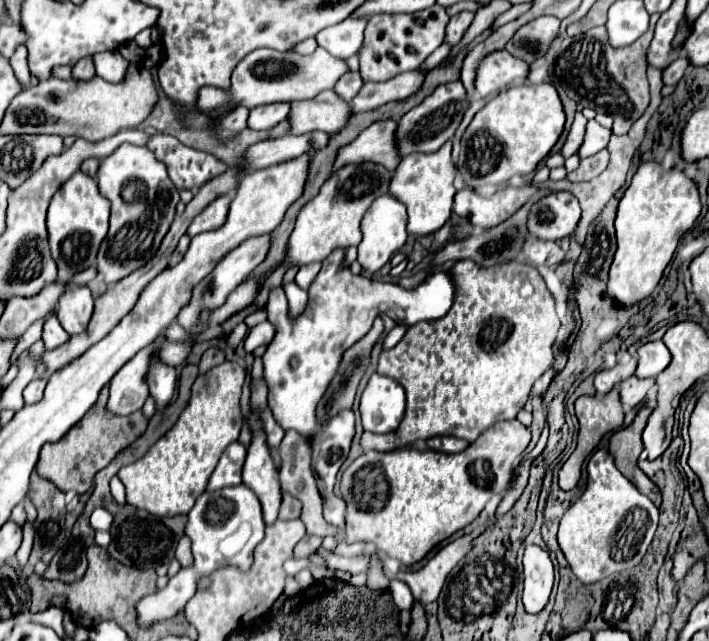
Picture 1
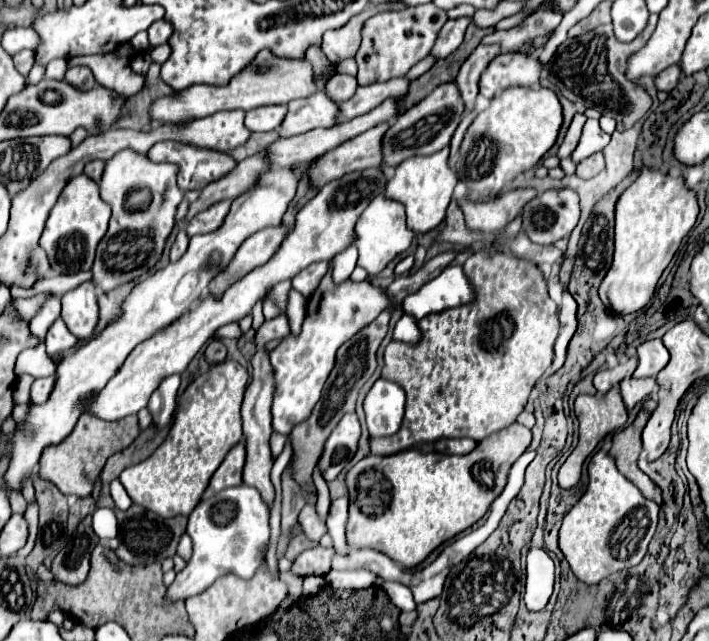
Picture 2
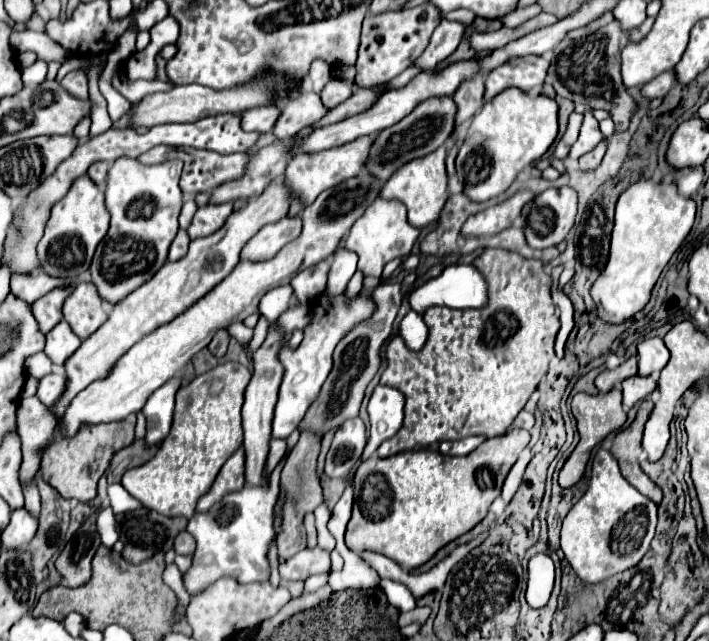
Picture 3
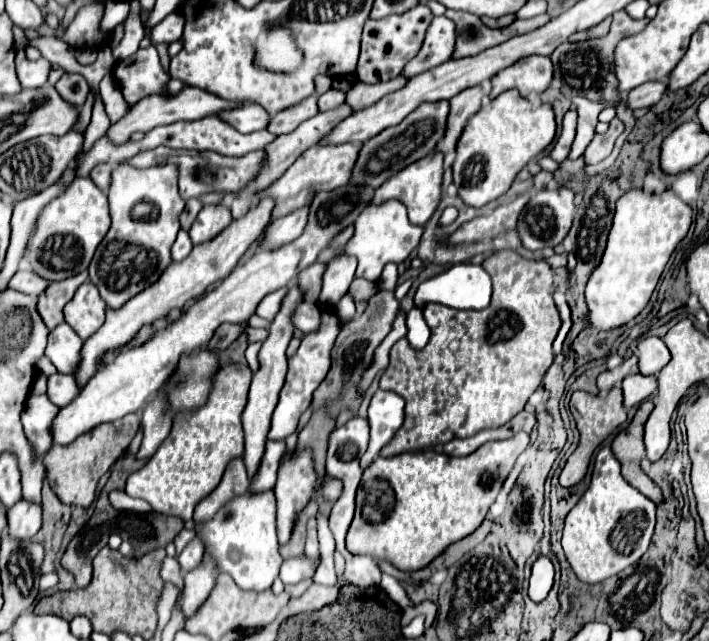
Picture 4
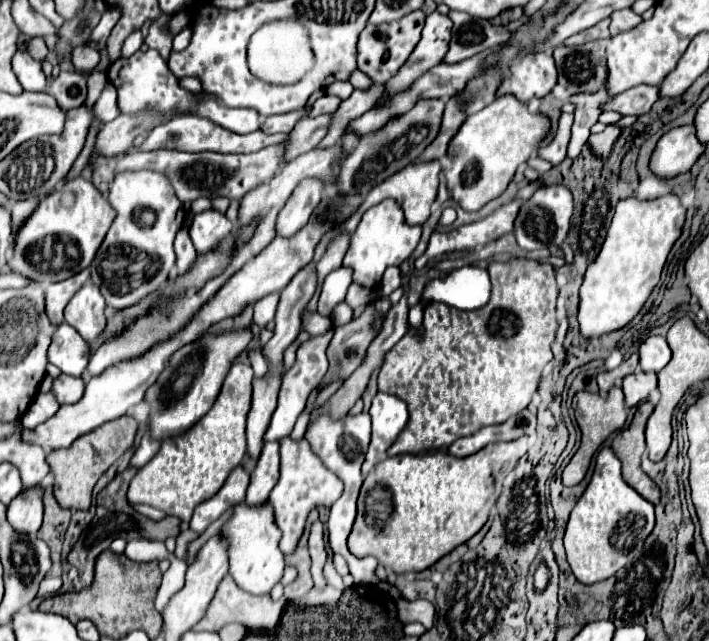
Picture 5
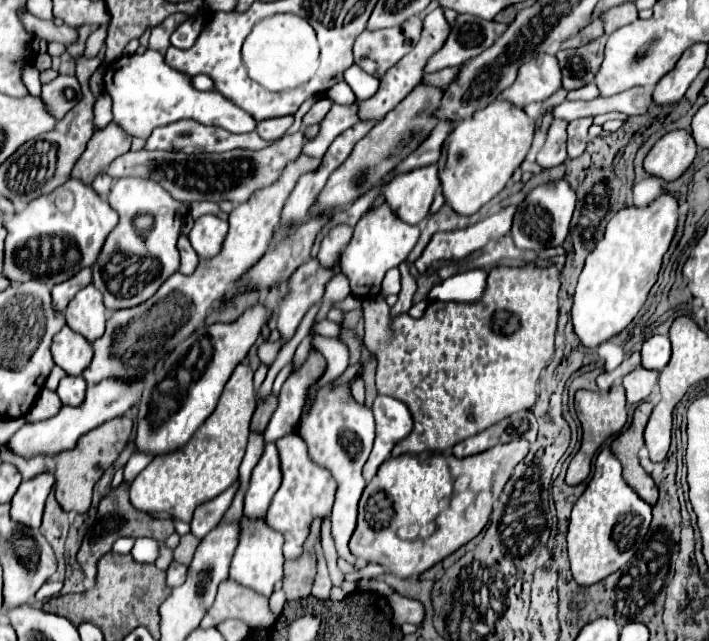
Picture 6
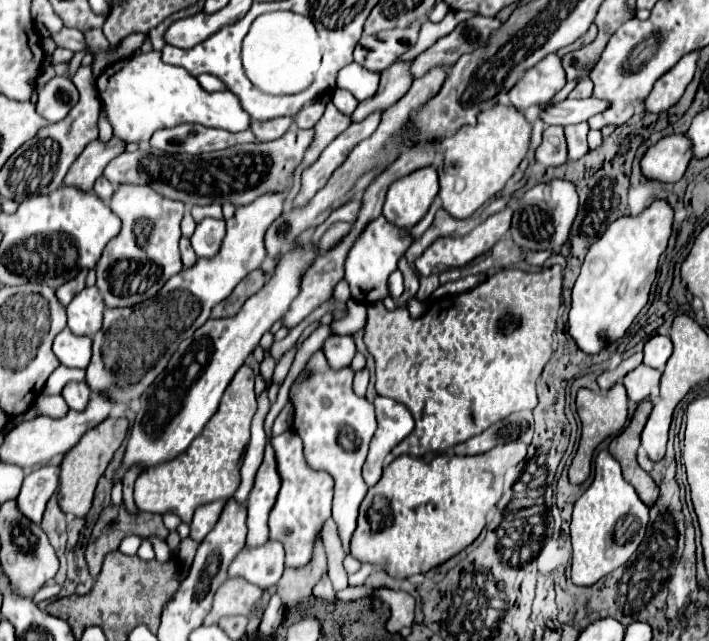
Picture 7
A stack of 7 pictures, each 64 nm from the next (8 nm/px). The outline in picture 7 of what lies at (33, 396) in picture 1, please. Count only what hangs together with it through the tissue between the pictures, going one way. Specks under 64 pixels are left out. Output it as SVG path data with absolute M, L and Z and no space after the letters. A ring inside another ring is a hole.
M70 382L66 384L66 388L62 390L62 398L68 402L68 406L72 410L86 410L88 402L90 402L90 388L88 384L76 384L76 382Z

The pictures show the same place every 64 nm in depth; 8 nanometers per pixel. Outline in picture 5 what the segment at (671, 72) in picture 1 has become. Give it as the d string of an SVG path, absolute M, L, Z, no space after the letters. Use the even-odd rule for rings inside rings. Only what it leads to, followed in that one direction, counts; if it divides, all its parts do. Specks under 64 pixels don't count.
M642 84L642 86L634 86L634 88L614 96L614 98L610 98L600 108L602 108L602 112L614 110L614 112L618 112L622 116L642 116L642 114L646 114L652 108L652 104L658 98L660 96L658 96L658 88L656 86Z

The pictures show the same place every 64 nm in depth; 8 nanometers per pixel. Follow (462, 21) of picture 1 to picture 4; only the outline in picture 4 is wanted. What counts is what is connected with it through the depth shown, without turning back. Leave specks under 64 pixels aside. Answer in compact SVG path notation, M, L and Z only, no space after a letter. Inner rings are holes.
M434 16L426 30L422 48L404 66L402 76L406 80L410 80L416 74L422 74L422 72L450 60L452 52L454 52L454 22L448 20L446 16Z

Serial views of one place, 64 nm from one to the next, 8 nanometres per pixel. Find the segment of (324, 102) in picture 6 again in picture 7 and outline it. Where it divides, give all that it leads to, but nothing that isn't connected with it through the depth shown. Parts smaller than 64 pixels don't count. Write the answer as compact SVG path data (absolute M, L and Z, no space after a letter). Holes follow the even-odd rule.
M320 102L308 104L294 116L294 122L298 128L314 128L314 124L320 120L322 112L324 112L324 104L320 104Z

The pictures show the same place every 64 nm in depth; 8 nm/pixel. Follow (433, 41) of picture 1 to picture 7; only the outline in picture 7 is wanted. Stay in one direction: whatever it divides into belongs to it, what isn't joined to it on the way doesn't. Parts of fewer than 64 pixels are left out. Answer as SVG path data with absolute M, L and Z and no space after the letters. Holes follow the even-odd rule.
M420 24L406 30L388 30L374 36L362 36L356 50L354 50L354 62L364 66L372 72L386 70L400 54L404 54L408 48L416 44Z

